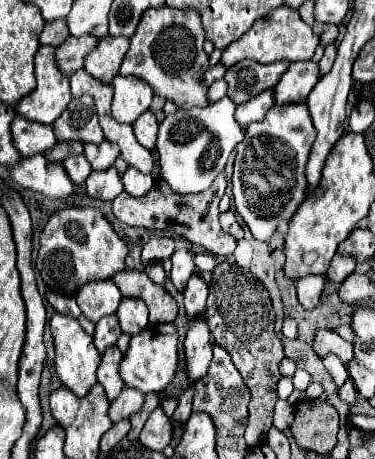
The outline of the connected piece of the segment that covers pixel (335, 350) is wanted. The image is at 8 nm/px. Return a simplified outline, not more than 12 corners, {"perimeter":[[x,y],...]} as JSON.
{"perimeter":[[318,330],[312,348],[320,358],[336,354],[342,364],[352,346],[332,330]]}

